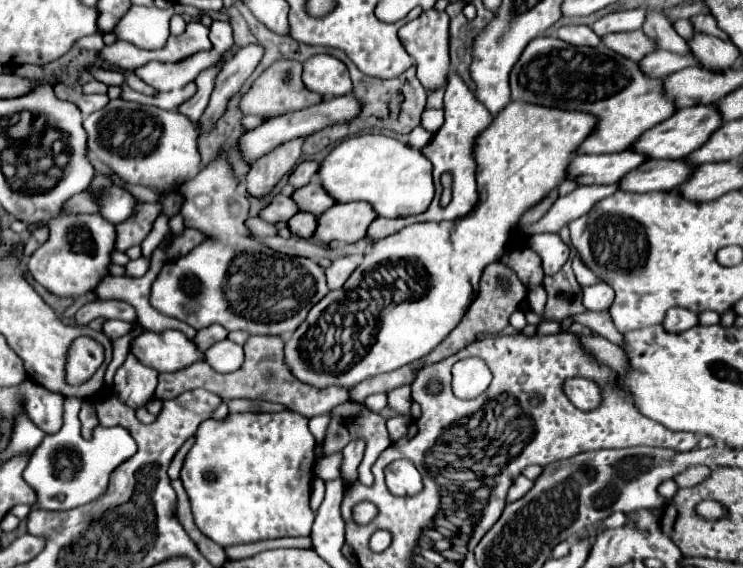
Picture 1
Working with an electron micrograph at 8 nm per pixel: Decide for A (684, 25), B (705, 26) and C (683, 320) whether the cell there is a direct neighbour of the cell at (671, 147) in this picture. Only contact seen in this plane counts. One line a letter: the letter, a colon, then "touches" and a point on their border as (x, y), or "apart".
A: apart
B: apart
C: apart

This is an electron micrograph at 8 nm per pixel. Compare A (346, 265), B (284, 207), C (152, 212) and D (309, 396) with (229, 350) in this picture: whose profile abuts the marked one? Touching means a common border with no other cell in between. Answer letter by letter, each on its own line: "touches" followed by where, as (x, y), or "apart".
A: apart
B: apart
C: apart
D: touches (227, 372)

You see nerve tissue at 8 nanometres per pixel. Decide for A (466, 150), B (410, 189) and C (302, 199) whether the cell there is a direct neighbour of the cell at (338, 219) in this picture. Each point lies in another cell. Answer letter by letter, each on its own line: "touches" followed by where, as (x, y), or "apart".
A: touches (369, 226)
B: touches (364, 201)
C: touches (327, 209)

